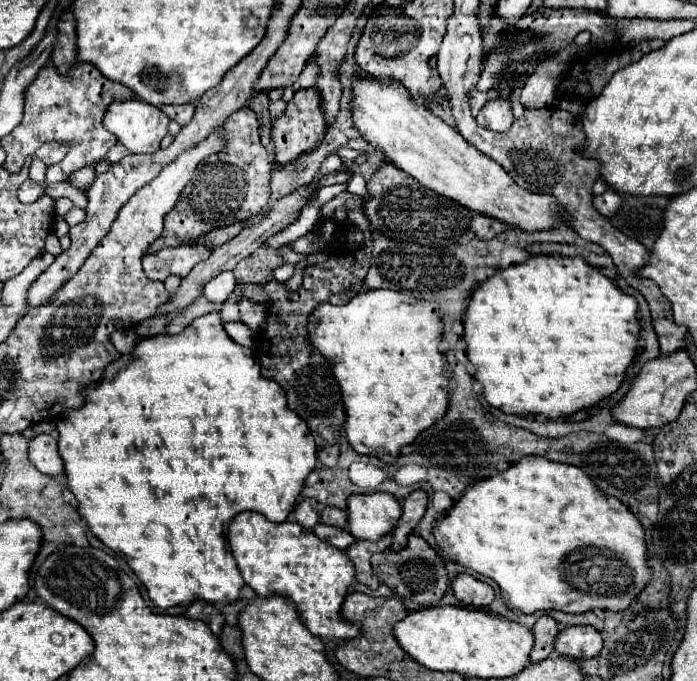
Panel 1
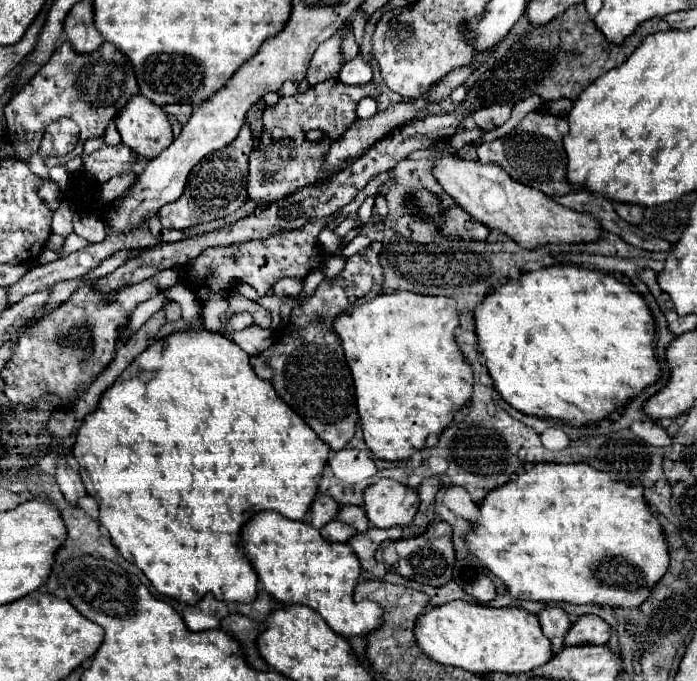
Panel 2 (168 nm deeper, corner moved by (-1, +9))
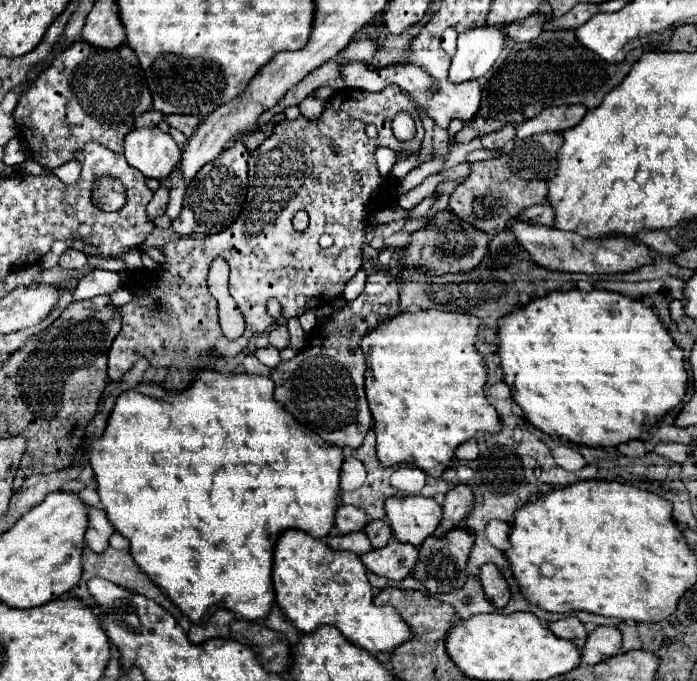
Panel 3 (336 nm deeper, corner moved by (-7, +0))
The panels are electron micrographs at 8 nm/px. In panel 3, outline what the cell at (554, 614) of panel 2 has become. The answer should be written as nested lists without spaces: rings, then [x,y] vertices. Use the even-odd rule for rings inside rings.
[[[566,617],[566,619],[554,621],[554,623],[550,623],[548,627],[550,627],[550,631],[552,631],[556,637],[572,641],[578,649],[584,647],[586,631],[584,631],[584,625],[582,625],[576,617]]]

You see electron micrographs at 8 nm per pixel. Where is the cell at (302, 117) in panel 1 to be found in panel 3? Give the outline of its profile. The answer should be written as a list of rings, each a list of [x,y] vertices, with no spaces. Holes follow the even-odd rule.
[[[388,85],[386,89],[378,93],[362,91],[362,89],[340,89],[336,91],[328,101],[324,111],[318,119],[306,119],[300,115],[294,121],[280,121],[274,125],[272,135],[250,153],[248,159],[248,195],[244,209],[240,217],[234,221],[232,227],[224,229],[222,233],[208,235],[204,239],[192,239],[192,237],[180,237],[176,241],[170,241],[164,245],[164,253],[168,257],[166,265],[160,265],[160,273],[144,273],[136,271],[130,277],[130,283],[126,285],[132,289],[134,299],[128,305],[122,305],[118,311],[122,315],[122,329],[118,337],[114,339],[110,353],[108,353],[108,375],[110,379],[118,381],[140,357],[146,357],[150,365],[154,367],[168,367],[168,375],[164,379],[166,389],[184,389],[192,381],[192,371],[202,367],[212,367],[210,361],[204,361],[208,351],[218,351],[220,355],[238,355],[246,345],[248,339],[256,333],[266,331],[274,319],[266,311],[266,303],[270,297],[276,297],[282,305],[282,315],[286,319],[298,317],[310,307],[322,307],[334,301],[338,295],[342,295],[344,285],[348,279],[356,275],[356,271],[362,267],[362,247],[364,247],[364,227],[366,227],[366,205],[370,199],[374,199],[374,207],[386,207],[392,203],[392,183],[386,181],[386,193],[378,191],[378,185],[382,183],[378,169],[376,169],[376,157],[374,149],[378,145],[396,149],[396,151],[420,151],[424,137],[424,129],[418,117],[416,105],[396,87]],[[406,111],[416,123],[416,135],[410,141],[396,139],[392,131],[394,117]],[[366,125],[376,125],[380,137],[370,139],[366,135]],[[298,209],[304,209],[310,215],[310,225],[306,231],[296,233],[292,229],[292,217]],[[320,235],[332,235],[334,245],[330,249],[322,249],[318,245]],[[214,257],[224,257],[230,265],[230,295],[234,297],[236,305],[240,307],[246,331],[242,337],[230,341],[224,337],[220,323],[218,323],[218,303],[208,293],[206,275],[208,267]]]

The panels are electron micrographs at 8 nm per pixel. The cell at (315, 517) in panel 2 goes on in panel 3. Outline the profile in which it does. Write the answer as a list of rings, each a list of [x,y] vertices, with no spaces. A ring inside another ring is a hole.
[[[342,505],[336,509],[336,519],[334,519],[334,527],[340,535],[344,533],[352,533],[352,531],[360,531],[364,529],[364,525],[368,523],[366,513],[358,507],[352,505]]]

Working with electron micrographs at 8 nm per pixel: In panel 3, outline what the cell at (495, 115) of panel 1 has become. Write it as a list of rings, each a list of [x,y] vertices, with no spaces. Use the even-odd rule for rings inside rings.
[[[504,125],[504,129],[498,129],[496,133],[486,133],[480,139],[482,139],[484,149],[500,149],[514,137],[514,133],[516,133],[514,125]]]

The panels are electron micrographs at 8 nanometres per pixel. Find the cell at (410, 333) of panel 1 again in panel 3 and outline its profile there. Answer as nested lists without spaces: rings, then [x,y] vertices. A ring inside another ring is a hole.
[[[424,309],[416,313],[398,313],[380,321],[376,329],[362,337],[360,349],[366,355],[366,399],[374,417],[376,455],[384,467],[412,465],[432,477],[440,477],[448,469],[450,459],[460,443],[474,437],[476,431],[500,431],[496,409],[484,397],[486,365],[478,355],[476,343],[478,317],[466,313],[450,313]]]

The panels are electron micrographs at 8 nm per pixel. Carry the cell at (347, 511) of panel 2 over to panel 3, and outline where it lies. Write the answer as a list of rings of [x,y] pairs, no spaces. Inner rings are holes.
[[[368,521],[368,525],[364,527],[364,533],[368,535],[372,547],[382,547],[392,539],[392,529],[388,521]]]

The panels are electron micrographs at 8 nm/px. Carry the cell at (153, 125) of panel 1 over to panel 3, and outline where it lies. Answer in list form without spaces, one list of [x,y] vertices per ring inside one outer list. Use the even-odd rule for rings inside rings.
[[[158,127],[134,129],[124,139],[126,161],[146,177],[164,179],[180,161],[180,147]]]

